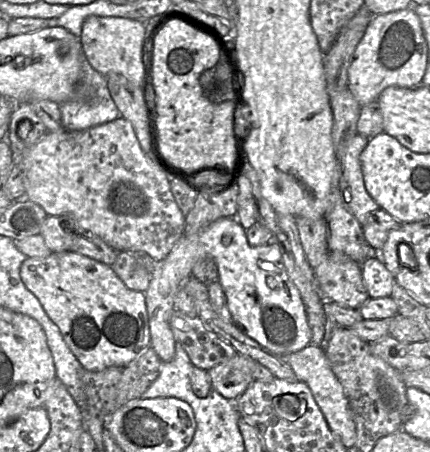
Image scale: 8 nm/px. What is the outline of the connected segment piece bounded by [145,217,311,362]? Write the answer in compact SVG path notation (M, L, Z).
M236 217L219 218L197 233L182 235L167 257L155 262L150 274L149 287L145 291L145 301L151 337L150 346L162 362L171 361L175 356L176 340L170 327L170 317L175 310L175 296L192 275L192 269L197 260L203 256L211 256L216 262L218 281L225 294L232 320L247 336L277 357L297 352L311 343L311 330L305 306L298 289L287 274L279 246L276 243L251 246L247 241L245 230Z

